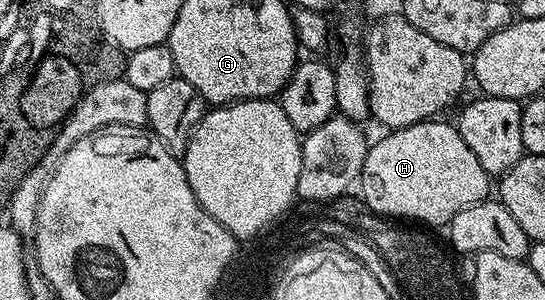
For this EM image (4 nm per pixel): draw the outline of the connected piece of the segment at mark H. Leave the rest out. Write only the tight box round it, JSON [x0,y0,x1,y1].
[359,121,491,228]

